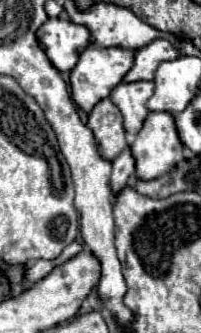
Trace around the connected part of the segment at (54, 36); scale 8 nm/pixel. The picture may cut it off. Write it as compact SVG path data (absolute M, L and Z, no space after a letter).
M49 19L39 27L37 39L57 71L71 71L91 43L91 31L73 21Z

